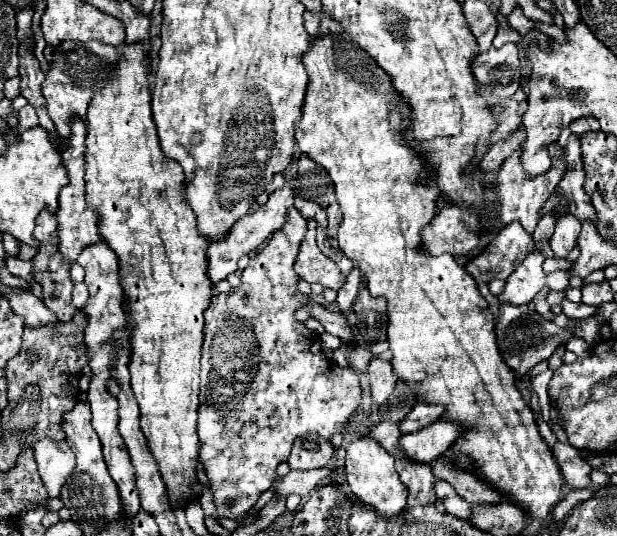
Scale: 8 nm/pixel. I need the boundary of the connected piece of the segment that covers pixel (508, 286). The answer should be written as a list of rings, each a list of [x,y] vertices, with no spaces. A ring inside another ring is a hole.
[[[533,248],[527,252],[525,260],[511,272],[511,276],[505,282],[503,292],[497,296],[501,304],[527,304],[531,302],[543,288],[549,290],[567,290],[569,278],[565,272],[553,272],[545,274],[541,270],[541,264],[545,260],[545,254],[539,248]]]

